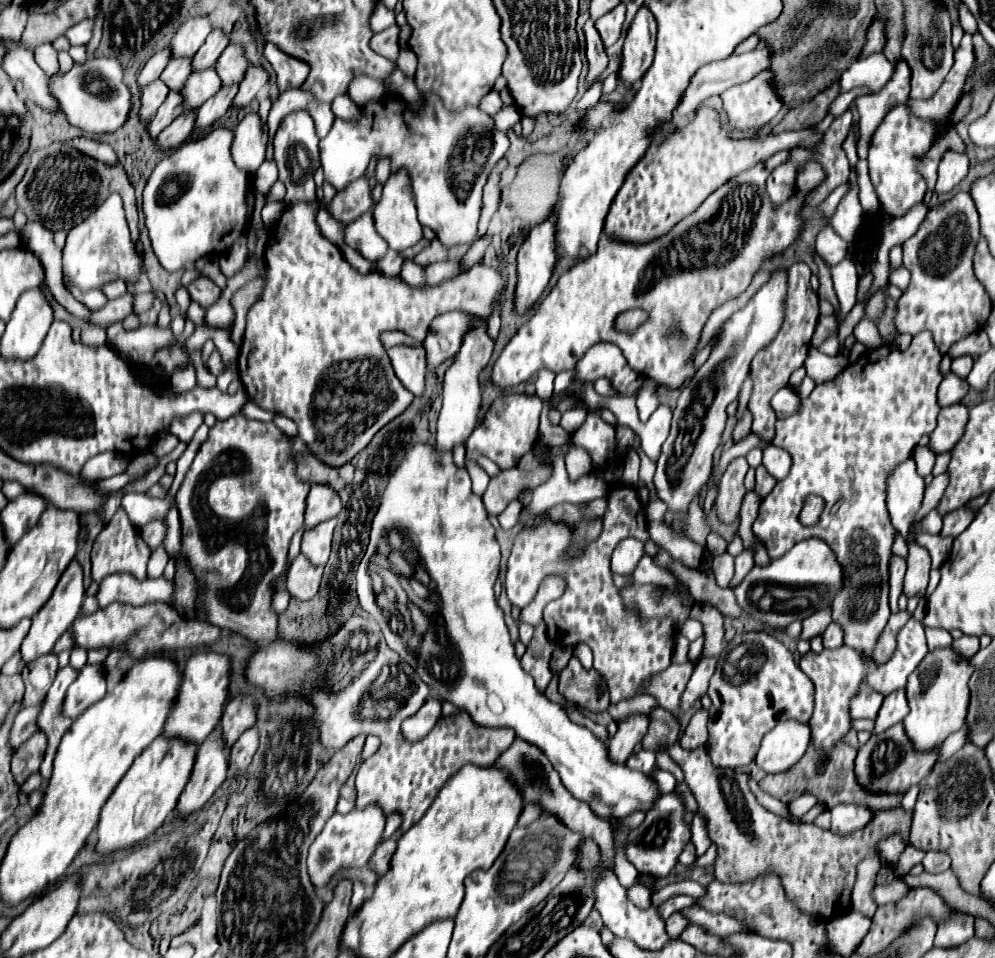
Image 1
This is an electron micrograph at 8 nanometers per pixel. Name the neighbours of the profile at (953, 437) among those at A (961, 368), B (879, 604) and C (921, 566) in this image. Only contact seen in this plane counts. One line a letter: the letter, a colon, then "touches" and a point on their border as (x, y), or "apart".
A: apart
B: touches (936, 422)
C: apart

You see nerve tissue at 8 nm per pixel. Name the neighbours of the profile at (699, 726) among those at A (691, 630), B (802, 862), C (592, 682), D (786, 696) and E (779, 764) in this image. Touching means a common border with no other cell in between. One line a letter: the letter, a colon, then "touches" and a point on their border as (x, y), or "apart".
A: apart
B: touches (688, 748)
C: apart
D: touches (706, 728)
E: apart

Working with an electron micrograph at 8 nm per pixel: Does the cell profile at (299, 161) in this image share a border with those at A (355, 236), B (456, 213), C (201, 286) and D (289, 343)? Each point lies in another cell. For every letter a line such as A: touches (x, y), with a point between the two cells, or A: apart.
A: apart
B: touches (320, 153)
C: apart
D: touches (301, 202)

